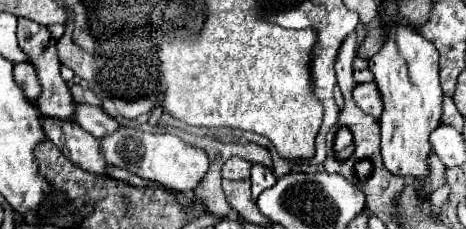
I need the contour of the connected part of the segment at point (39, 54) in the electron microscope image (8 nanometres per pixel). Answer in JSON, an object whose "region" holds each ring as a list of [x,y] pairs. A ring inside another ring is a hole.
{"region":[[[18,17],[18,45],[20,49],[30,57],[30,63],[36,69],[36,75],[40,79],[40,97],[36,99],[38,109],[48,115],[48,117],[58,117],[58,119],[72,119],[74,113],[74,99],[70,95],[68,85],[60,77],[60,59],[56,55],[56,41],[48,33],[44,25],[36,25],[34,21],[28,21],[24,17]]]}

